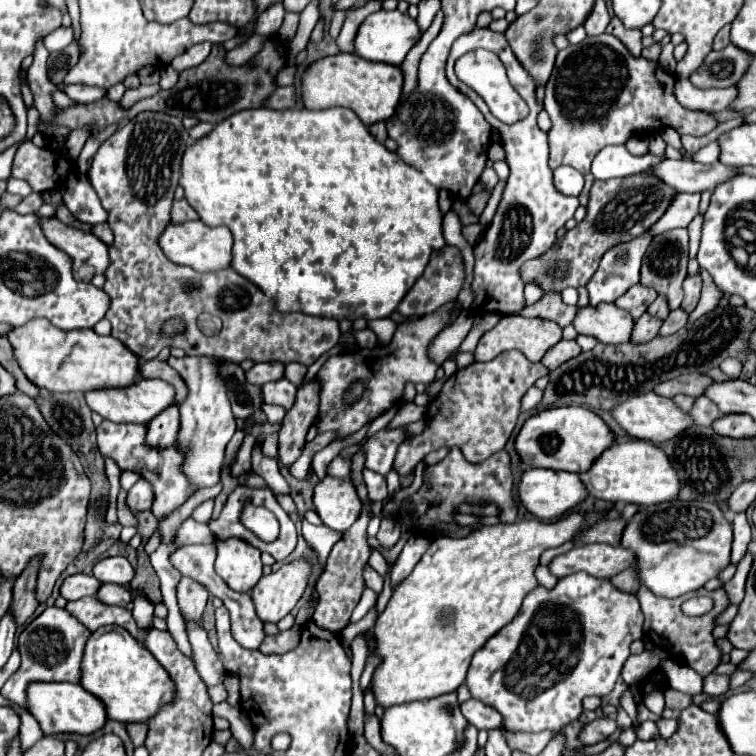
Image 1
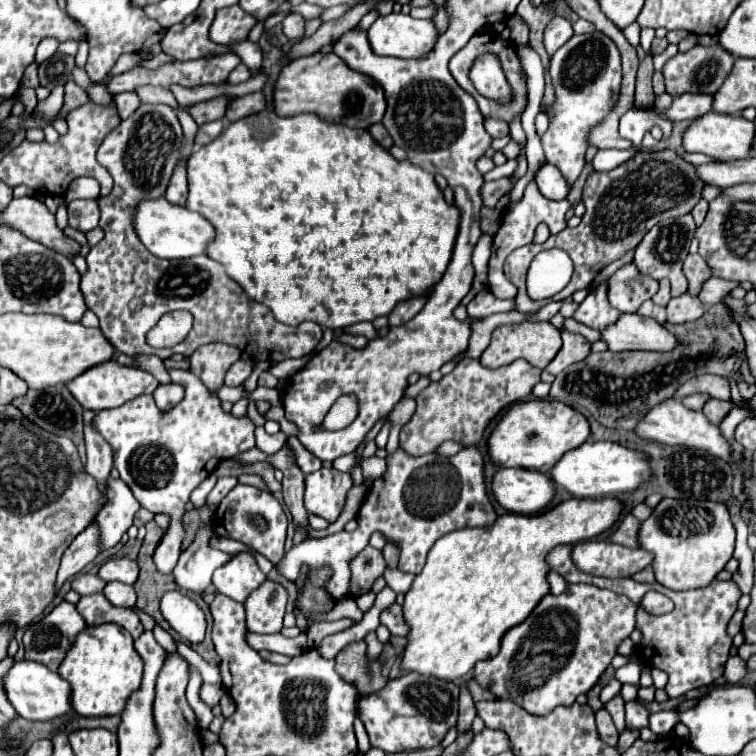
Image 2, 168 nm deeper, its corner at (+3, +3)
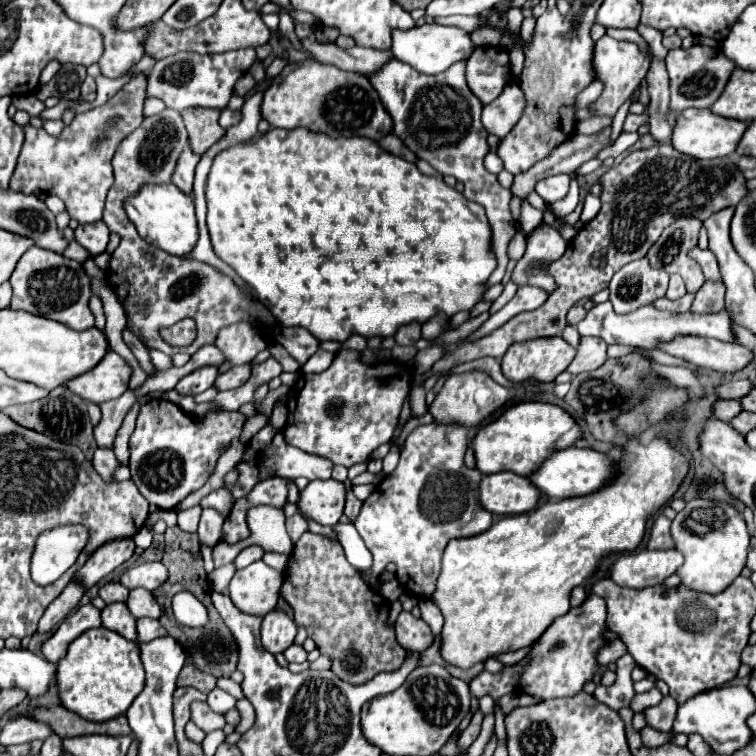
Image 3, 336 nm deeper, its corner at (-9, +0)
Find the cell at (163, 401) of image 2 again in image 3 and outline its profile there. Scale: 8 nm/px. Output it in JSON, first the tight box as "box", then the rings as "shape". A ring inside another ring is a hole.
{"box":[176,368,218,396],"shape":[[[198,368],[196,372],[184,376],[178,384],[176,384],[176,392],[180,396],[196,396],[196,394],[202,394],[204,390],[208,390],[214,380],[218,376],[218,368]]]}

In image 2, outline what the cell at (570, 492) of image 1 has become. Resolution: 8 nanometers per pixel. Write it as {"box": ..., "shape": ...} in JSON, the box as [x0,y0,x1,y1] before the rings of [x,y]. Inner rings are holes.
{"box":[492,469,554,513],"shape":[[[498,469],[492,477],[494,499],[512,513],[540,513],[554,497],[554,483],[548,475],[528,469]]]}

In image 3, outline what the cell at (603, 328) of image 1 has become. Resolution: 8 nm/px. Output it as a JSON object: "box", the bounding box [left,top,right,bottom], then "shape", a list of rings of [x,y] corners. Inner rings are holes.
{"box":[658,336,752,372],"shape":[[[676,336],[674,340],[660,342],[658,346],[658,350],[668,352],[676,358],[684,358],[694,366],[718,372],[742,370],[752,360],[752,352],[748,352],[748,348],[740,344],[720,342],[702,336]]]}

